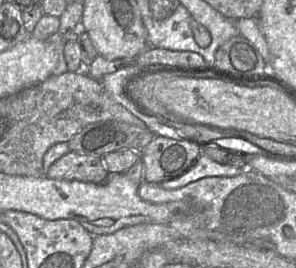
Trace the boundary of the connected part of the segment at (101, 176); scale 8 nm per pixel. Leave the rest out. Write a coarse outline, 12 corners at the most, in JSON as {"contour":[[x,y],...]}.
{"contour":[[70,151],[45,173],[56,180],[102,183],[103,157]]}

